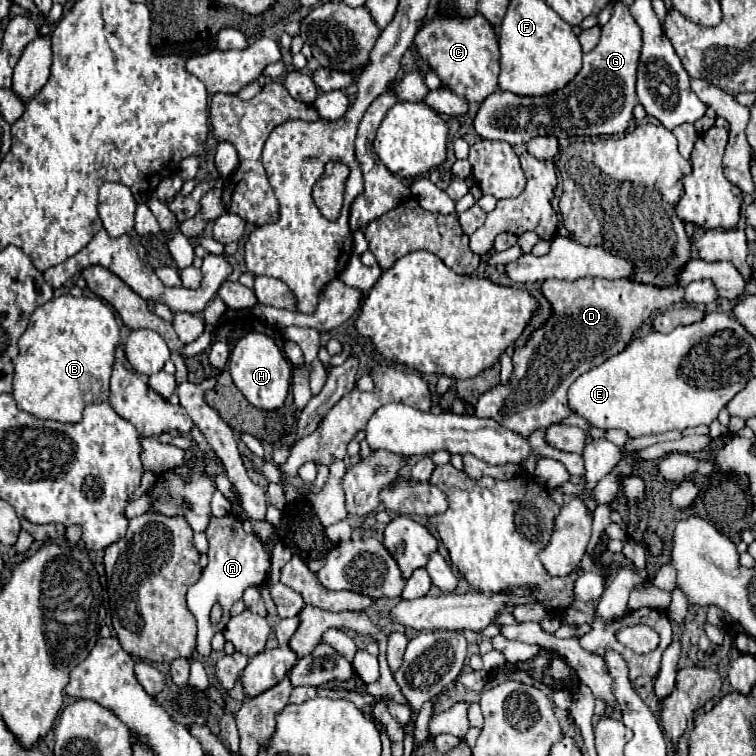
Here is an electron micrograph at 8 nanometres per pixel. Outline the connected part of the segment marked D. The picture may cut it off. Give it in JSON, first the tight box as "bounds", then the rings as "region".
{"bounds":[475,277,685,437],"region":[[[581,277],[579,281],[563,281],[563,279],[547,279],[541,287],[543,295],[553,305],[553,317],[547,321],[545,327],[533,333],[529,343],[515,351],[513,355],[513,375],[509,385],[497,385],[483,393],[475,405],[477,417],[495,419],[499,425],[519,433],[521,437],[529,437],[529,433],[537,427],[549,427],[559,423],[563,417],[571,415],[567,405],[567,389],[571,383],[585,371],[595,365],[601,365],[607,357],[623,351],[631,341],[635,329],[639,329],[653,311],[665,309],[671,305],[683,303],[685,289],[671,287],[671,289],[657,289],[651,285],[639,285],[629,279],[601,279],[601,277]]]}

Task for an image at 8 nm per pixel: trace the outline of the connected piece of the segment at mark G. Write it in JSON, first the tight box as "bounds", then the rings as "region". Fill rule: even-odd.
{"bounds":[473,1,643,146],"region":[[[615,1],[611,19],[601,29],[601,41],[591,53],[583,55],[583,69],[571,83],[567,83],[561,91],[543,97],[517,97],[507,91],[497,91],[481,103],[473,121],[475,131],[483,139],[509,141],[511,146],[527,143],[535,135],[555,135],[561,139],[625,133],[637,103],[635,77],[639,49],[643,45],[641,29],[635,25],[635,19],[627,13],[627,9],[629,5]],[[521,121],[527,123],[521,125]]]}

